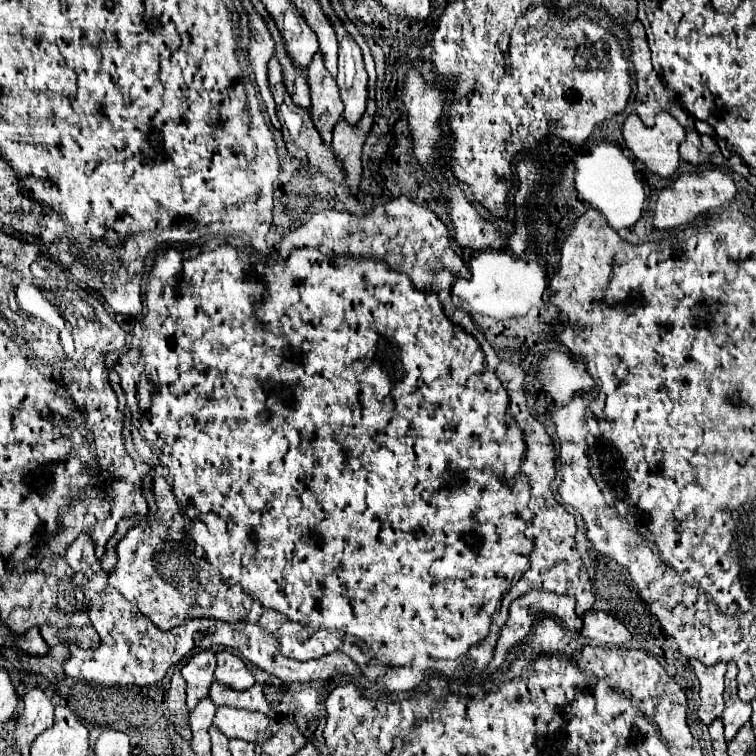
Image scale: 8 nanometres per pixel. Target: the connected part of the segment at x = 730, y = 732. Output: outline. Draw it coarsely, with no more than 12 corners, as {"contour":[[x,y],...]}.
{"contour":[[728,663],[722,715],[726,741],[750,721],[750,703],[740,701],[736,663]]}

